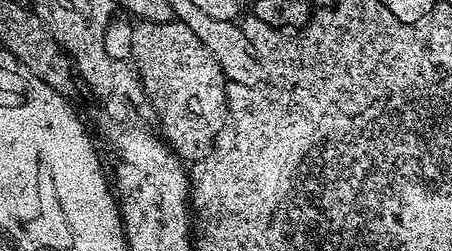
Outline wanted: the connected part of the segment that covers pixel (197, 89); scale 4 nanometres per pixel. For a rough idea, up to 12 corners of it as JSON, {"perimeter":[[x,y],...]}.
{"perimeter":[[176,18],[132,26],[165,143],[189,162],[223,126],[223,70]]}

